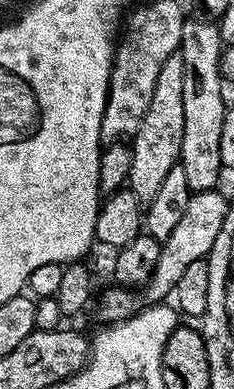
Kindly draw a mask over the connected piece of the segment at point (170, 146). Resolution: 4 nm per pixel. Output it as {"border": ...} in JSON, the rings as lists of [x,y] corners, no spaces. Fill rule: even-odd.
{"border":[[[176,53],[164,61],[156,77],[156,89],[152,89],[148,113],[144,113],[140,129],[132,136],[132,173],[128,190],[136,193],[143,205],[156,197],[168,169],[179,163],[180,141],[184,141],[184,61],[181,54]]]}

